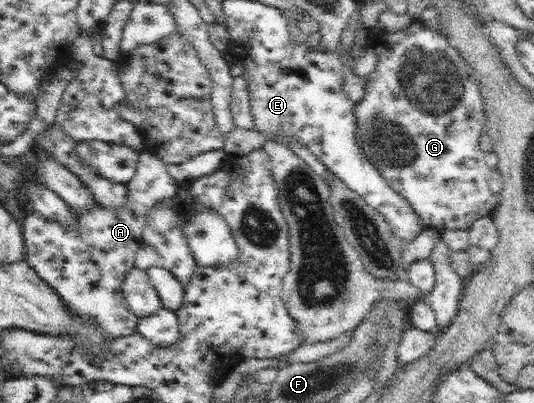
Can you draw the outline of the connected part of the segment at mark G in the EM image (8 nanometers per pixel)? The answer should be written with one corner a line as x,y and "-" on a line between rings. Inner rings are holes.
418,19
406,28
394,33
384,32
380,28
372,27
367,31
367,43
377,53
377,71
368,76
364,97
355,105
356,141
362,148
365,156
377,166
383,178
397,193
402,194
408,200
411,209
420,217
420,222
426,227
435,227
441,231
448,229
465,229
480,217
491,216
499,205
499,194
495,194
488,183
489,168
484,164
484,153
480,149
479,139
484,133
486,114
484,111
483,97
479,91
479,84
473,79
468,61
454,49
452,43
443,34
422,24

